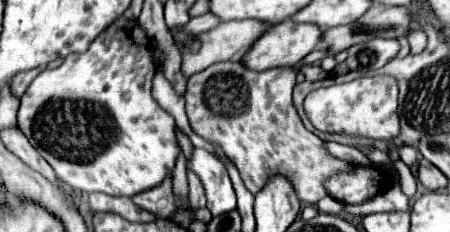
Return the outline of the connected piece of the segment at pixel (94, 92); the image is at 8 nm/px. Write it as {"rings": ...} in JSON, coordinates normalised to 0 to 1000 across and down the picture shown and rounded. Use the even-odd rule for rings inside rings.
{"rings":[[[262,78],[244,103],[187,224],[156,233],[138,284],[93,302],[49,414],[40,474],[40,543],[84,647],[84,664],[120,724],[129,776],[160,819],[231,828],[244,845],[298,845],[351,802],[391,707],[400,664],[391,612],[387,509],[338,422],[338,336],[347,276],[333,172],[302,86]]]}

